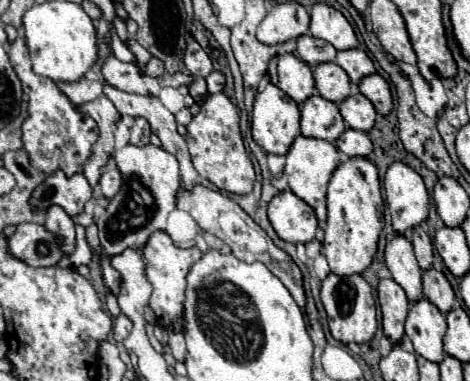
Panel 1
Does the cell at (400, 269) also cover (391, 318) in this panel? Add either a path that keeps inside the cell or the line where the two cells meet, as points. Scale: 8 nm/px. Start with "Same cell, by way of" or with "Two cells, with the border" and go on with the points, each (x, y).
Two cells, with the border (392, 278), (394, 279), (394, 282), (397, 282), (404, 289), (405, 295), (408, 297), (408, 300), (410, 300), (411, 303)

